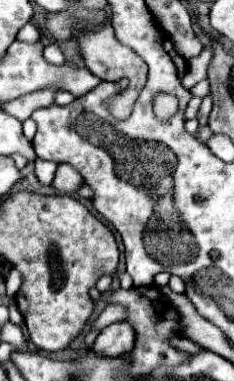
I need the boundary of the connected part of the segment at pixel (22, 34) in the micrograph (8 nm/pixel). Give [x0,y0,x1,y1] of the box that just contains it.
[16,23,40,43]

